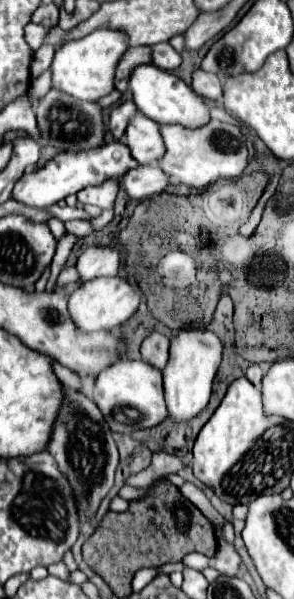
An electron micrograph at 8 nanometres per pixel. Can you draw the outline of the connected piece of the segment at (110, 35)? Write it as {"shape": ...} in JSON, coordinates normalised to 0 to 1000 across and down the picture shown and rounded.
{"shape":[[[371,48],[316,52],[276,68],[241,68],[235,75],[201,78],[173,105],[180,149],[276,169],[330,169],[371,159],[384,152],[384,115],[398,112],[398,102],[412,98],[412,88],[425,88],[425,82],[425,55]]]}

